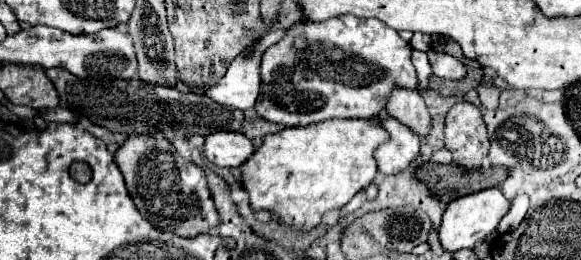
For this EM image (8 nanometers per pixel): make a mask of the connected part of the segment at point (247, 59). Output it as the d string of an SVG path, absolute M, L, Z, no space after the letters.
M276 30L266 34L262 40L258 40L258 44L252 44L246 52L242 52L232 60L228 72L218 84L206 88L194 88L194 86L188 88L198 94L206 94L208 98L224 106L232 106L238 110L254 108L262 86L262 76L260 76L262 54L266 52L266 48L276 44L282 36L284 30Z

